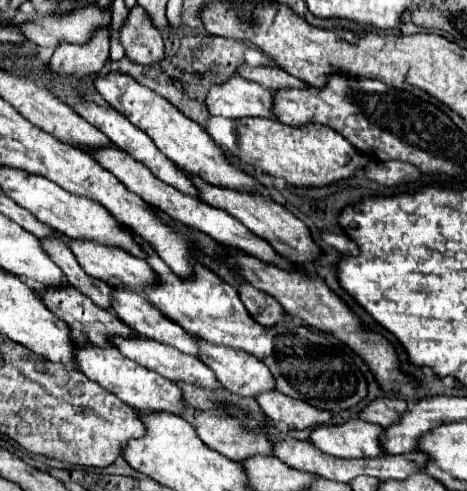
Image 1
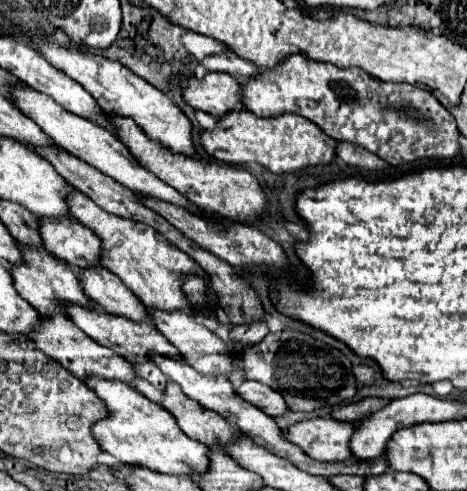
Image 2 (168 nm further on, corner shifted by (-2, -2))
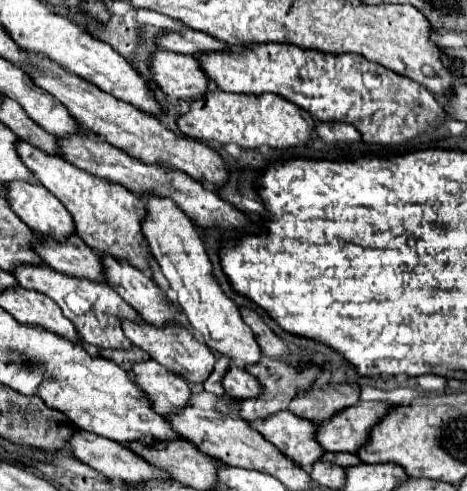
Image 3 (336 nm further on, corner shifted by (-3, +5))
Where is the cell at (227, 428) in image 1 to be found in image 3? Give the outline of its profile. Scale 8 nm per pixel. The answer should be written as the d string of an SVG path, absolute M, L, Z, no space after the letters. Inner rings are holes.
M152 359L136 363L128 371L128 375L140 387L144 397L152 403L152 409L158 415L166 417L168 413L176 413L184 409L184 405L188 405L190 399L188 383L180 375L164 369L160 363Z

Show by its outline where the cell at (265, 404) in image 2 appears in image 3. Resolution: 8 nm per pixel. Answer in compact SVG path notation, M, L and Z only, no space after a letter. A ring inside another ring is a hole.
M230 363L230 367L226 369L226 373L222 377L222 387L224 387L226 395L230 395L234 399L248 399L248 397L260 395L260 385L258 385L256 377L252 377L246 369L236 367L234 363Z

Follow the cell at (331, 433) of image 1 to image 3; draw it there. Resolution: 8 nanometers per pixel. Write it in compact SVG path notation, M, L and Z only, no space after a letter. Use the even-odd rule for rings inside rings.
M288 411L272 413L266 419L254 421L252 429L262 433L266 441L270 441L280 453L292 459L298 467L316 463L324 453L324 449L316 445L316 437L312 439L312 429L316 431L316 425L300 417L294 417Z

